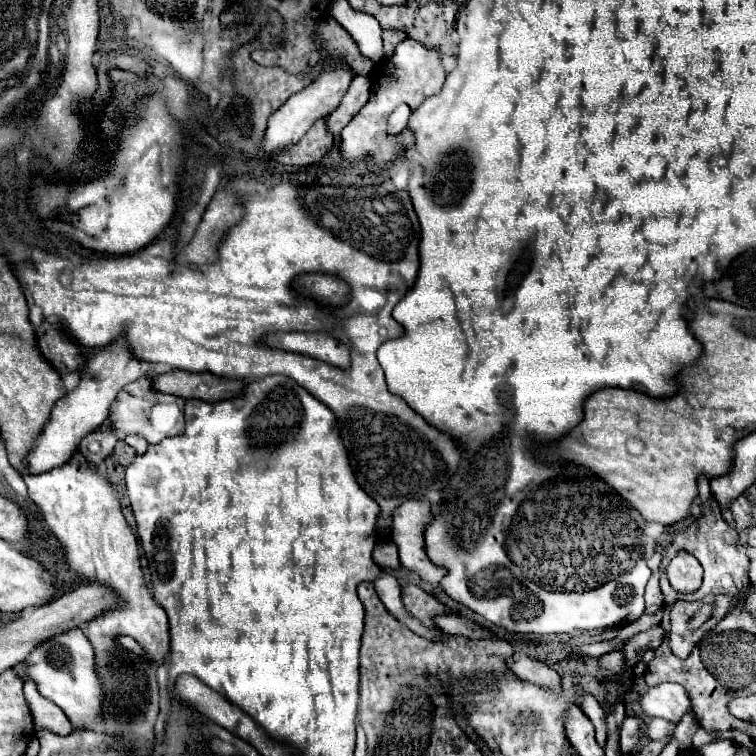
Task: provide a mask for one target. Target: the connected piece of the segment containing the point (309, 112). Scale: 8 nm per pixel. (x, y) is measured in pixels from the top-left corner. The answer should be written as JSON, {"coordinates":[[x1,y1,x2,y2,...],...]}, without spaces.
{"coordinates":[[338,66,336,70,324,70,316,80,312,80,312,84,308,88,294,94,292,98,288,98,288,102,282,108,278,108,268,120,268,128,266,128,266,136,264,136,264,150,266,152,284,150,284,148,292,148,294,144,298,144,298,140,308,132,308,128,318,118,324,118,326,114,330,114,338,108,350,82,352,82,352,72,348,68]]}

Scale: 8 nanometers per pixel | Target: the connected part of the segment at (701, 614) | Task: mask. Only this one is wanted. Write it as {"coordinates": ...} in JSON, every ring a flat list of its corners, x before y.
{"coordinates":[[704,604,692,618,690,618,690,622,688,622,688,626,690,626,690,630,696,630,696,628,700,628,710,616,712,616,712,610,714,610,714,606,712,604]]}

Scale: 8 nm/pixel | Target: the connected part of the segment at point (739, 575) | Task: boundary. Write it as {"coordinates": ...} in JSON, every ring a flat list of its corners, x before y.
{"coordinates":[[700,476,698,478,698,498,702,500,702,514,686,526,682,532,676,534,676,538,666,546,666,554,676,554,676,550,688,550,698,558,698,562,704,566,704,582,696,596,706,596,706,594,732,594,740,596,750,588,748,580,748,558,742,550,740,534,730,528,722,516,720,516,720,506,714,500,714,494,710,492,710,478]]}

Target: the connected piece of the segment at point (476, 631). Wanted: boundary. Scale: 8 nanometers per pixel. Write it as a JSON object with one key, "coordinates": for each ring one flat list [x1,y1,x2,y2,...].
{"coordinates":[[438,616,436,626,446,634,462,634,468,638,486,638,488,632,482,630,476,622,470,622,460,616]]}

